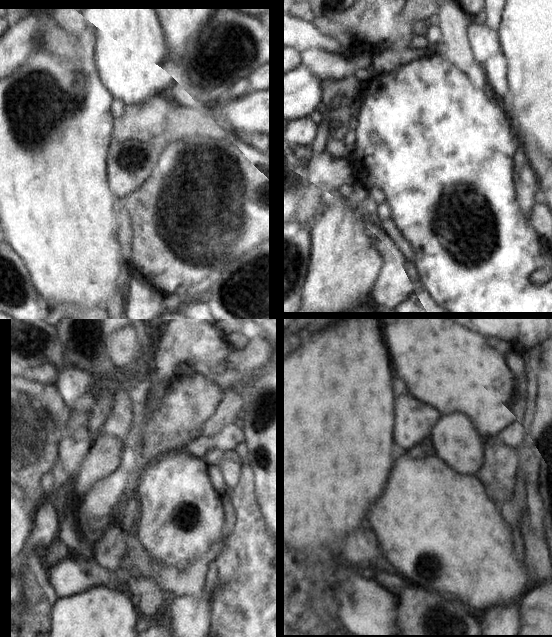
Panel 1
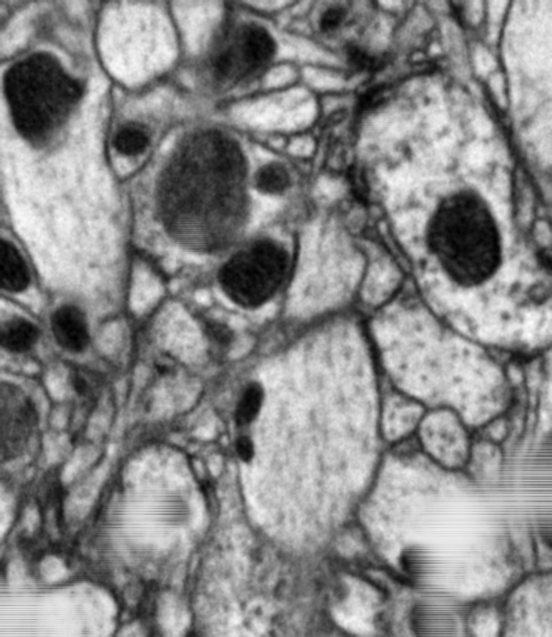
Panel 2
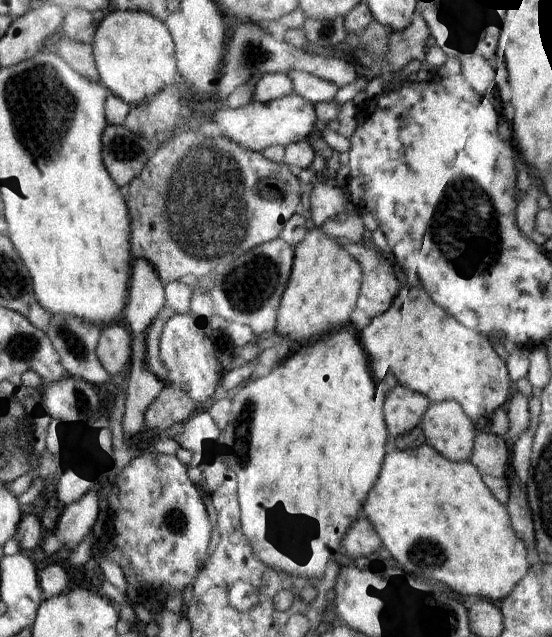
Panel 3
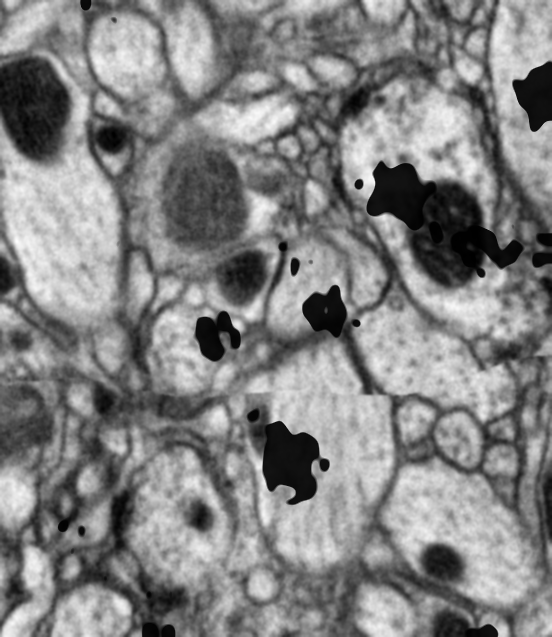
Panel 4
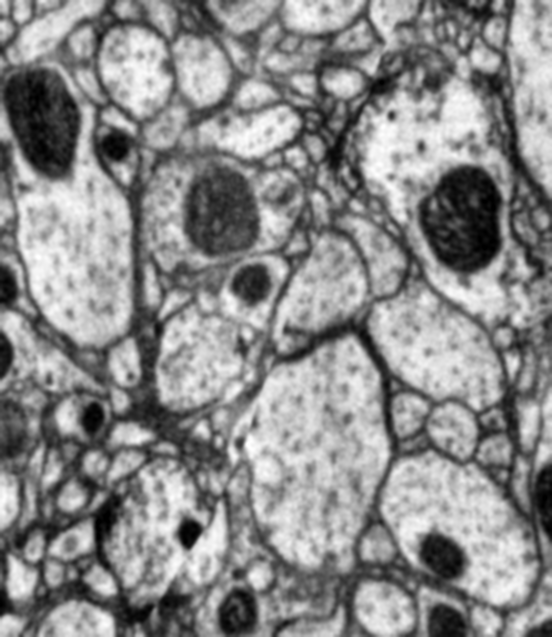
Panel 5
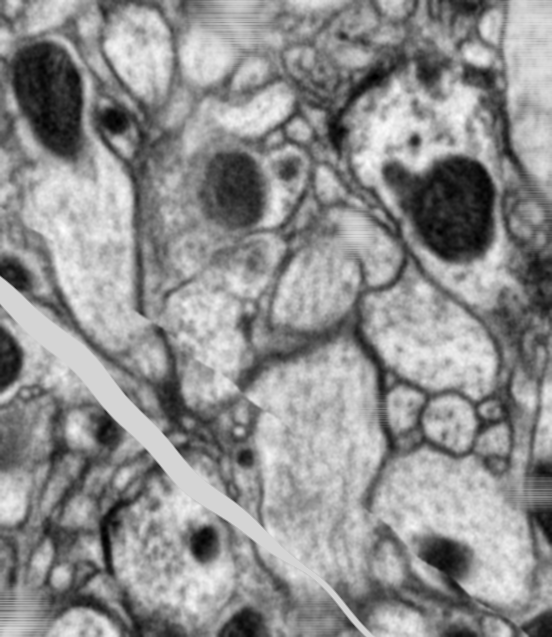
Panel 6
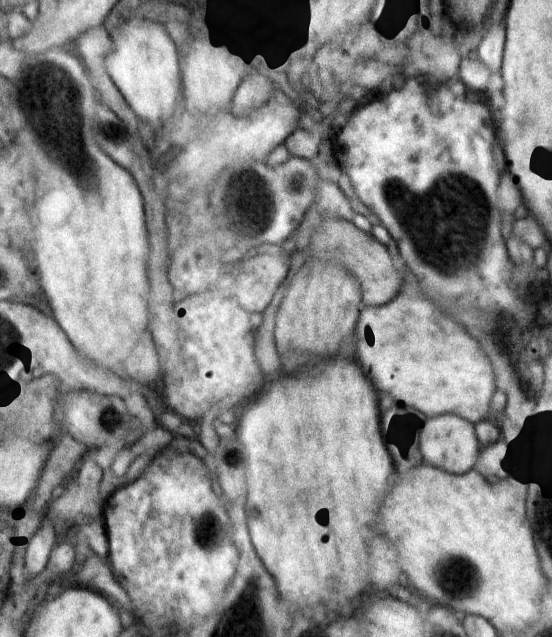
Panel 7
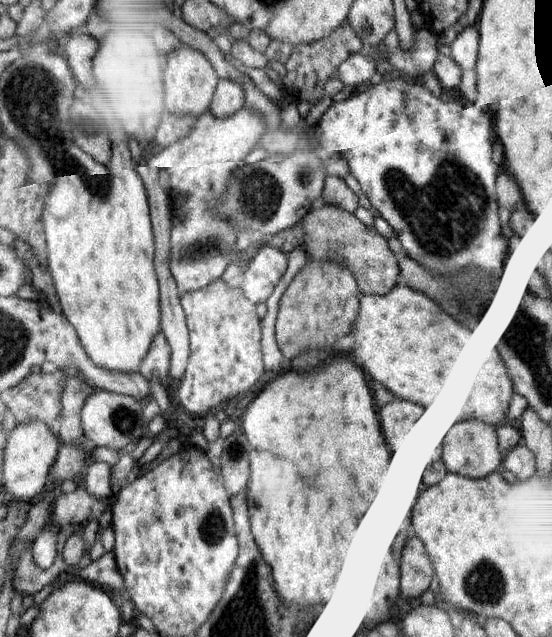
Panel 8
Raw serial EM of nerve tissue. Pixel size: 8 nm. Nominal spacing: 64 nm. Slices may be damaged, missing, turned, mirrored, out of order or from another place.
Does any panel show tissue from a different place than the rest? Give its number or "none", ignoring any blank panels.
none

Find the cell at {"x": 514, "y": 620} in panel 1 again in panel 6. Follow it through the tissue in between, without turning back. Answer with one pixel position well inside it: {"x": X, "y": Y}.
{"x": 500, "y": 634}

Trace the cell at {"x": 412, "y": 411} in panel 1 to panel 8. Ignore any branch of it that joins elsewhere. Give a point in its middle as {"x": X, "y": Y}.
{"x": 402, "y": 417}

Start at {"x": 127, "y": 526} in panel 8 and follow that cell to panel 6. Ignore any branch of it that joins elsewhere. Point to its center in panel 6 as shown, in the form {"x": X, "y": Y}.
{"x": 169, "y": 551}

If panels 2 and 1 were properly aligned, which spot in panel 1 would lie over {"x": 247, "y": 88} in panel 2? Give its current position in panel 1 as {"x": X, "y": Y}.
{"x": 232, "y": 89}

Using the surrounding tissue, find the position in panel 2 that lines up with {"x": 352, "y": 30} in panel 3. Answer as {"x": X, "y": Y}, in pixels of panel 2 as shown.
{"x": 355, "y": 21}

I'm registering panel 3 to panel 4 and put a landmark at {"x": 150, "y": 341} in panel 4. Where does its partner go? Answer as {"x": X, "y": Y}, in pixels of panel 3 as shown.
{"x": 160, "y": 349}

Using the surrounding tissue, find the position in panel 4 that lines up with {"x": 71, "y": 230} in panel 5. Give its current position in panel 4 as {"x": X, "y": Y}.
{"x": 63, "y": 220}

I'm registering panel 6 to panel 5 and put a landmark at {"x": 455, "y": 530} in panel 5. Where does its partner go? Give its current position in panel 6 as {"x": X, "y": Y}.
{"x": 447, "y": 526}

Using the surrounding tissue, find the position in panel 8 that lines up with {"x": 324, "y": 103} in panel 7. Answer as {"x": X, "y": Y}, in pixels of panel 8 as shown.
{"x": 301, "y": 99}

